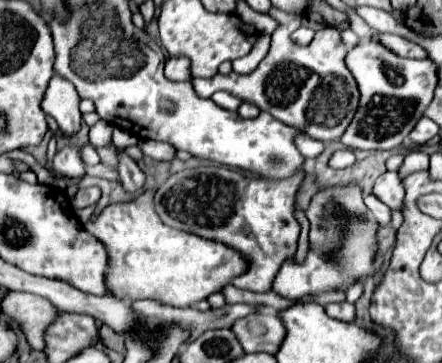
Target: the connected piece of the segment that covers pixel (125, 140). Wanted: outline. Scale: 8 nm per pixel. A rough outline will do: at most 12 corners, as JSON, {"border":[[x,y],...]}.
{"border":[[114,127],[112,141],[116,148],[136,145],[139,138]]}

